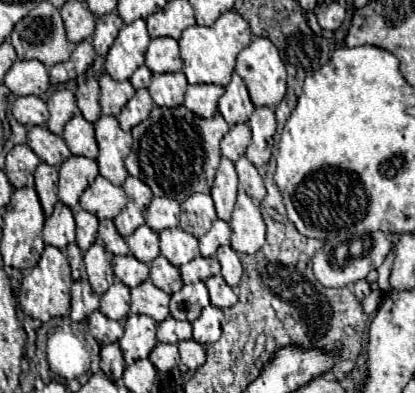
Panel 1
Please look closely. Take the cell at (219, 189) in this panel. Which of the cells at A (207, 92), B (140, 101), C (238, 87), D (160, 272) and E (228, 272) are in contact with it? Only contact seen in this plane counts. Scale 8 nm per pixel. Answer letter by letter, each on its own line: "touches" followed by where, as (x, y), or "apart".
A: apart
B: apart
C: apart
D: apart
E: apart

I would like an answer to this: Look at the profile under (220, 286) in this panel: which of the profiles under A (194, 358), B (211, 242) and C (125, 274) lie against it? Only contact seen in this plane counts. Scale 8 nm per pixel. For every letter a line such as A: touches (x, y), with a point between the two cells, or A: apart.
A: apart
B: apart
C: apart

